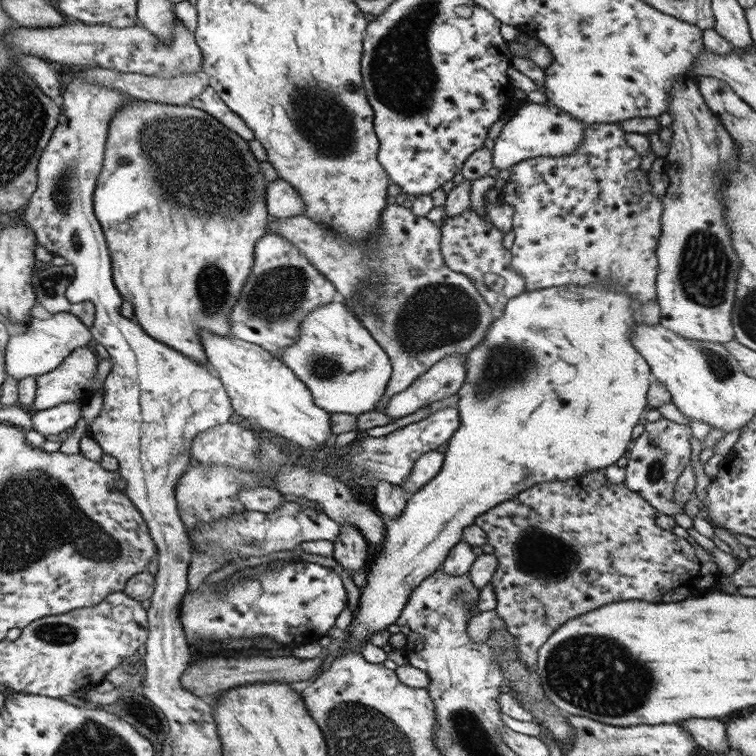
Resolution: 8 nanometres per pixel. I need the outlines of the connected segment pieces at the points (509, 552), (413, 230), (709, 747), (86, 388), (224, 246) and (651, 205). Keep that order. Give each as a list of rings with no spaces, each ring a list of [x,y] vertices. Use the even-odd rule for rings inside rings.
[[[589,470],[589,474],[584,479],[570,479],[569,481],[543,482],[532,485],[528,490],[521,491],[513,499],[500,502],[487,509],[484,513],[473,519],[473,524],[477,525],[486,534],[486,543],[493,548],[492,555],[497,558],[495,573],[491,575],[489,583],[495,594],[495,612],[499,616],[499,625],[511,634],[517,642],[519,657],[521,661],[529,667],[535,669],[537,664],[537,649],[545,643],[553,631],[561,627],[561,624],[575,618],[589,610],[596,609],[612,602],[637,599],[638,601],[665,603],[679,602],[689,597],[699,597],[711,593],[717,586],[717,580],[721,576],[717,563],[713,561],[711,551],[704,550],[697,543],[691,545],[682,537],[677,537],[671,530],[663,530],[655,524],[657,511],[645,502],[639,494],[631,492],[622,486],[622,482],[617,485],[607,485],[602,470]]]
[[[386,204],[379,217],[377,233],[365,241],[345,241],[329,227],[319,225],[303,214],[291,218],[275,217],[272,225],[275,228],[273,233],[293,243],[344,299],[353,302],[354,316],[388,357],[392,372],[381,399],[374,407],[376,412],[383,413],[395,394],[408,388],[439,360],[468,354],[482,342],[489,323],[494,319],[490,306],[469,278],[445,266],[440,252],[439,227],[425,217],[413,214],[403,204]]]
[[[691,718],[679,720],[677,725],[681,725],[689,735],[693,737],[696,746],[701,746],[710,755],[723,755],[728,752],[729,745],[725,739],[725,724],[717,719]]]
[[[91,345],[75,348],[66,358],[63,358],[63,361],[56,368],[35,377],[35,397],[30,403],[32,412],[54,408],[69,402],[79,402],[81,407],[87,404],[92,398],[91,396],[101,390],[95,388],[95,384],[93,384],[98,361],[99,359]]]
[[[131,100],[127,104],[121,104],[121,110],[117,110],[113,114],[113,118],[109,120],[102,169],[97,176],[92,196],[92,210],[100,224],[106,247],[109,250],[112,281],[122,300],[131,304],[134,314],[132,320],[135,320],[141,326],[141,330],[144,330],[145,334],[149,334],[153,341],[161,342],[164,346],[192,359],[192,362],[197,365],[209,368],[209,372],[212,373],[214,371],[202,348],[199,330],[209,330],[211,334],[217,334],[220,338],[230,336],[229,312],[239,298],[243,282],[250,275],[251,266],[253,266],[254,244],[266,233],[268,228],[267,209],[265,209],[265,184],[267,181],[261,173],[259,161],[253,156],[247,144],[247,141],[234,134],[232,130],[225,128],[216,118],[188,104],[173,106],[159,102]]]
[[[591,123],[583,130],[582,144],[573,150],[573,154],[565,154],[559,158],[547,158],[539,156],[528,158],[515,163],[509,173],[508,181],[501,187],[501,201],[513,208],[511,229],[513,230],[513,242],[509,252],[511,254],[511,270],[519,274],[525,280],[525,291],[537,289],[567,286],[587,286],[587,284],[605,284],[613,288],[623,290],[623,294],[629,296],[632,304],[645,304],[649,300],[656,300],[655,277],[657,276],[657,239],[660,233],[660,214],[662,211],[662,199],[654,196],[650,191],[646,172],[639,168],[640,156],[625,142],[625,131],[617,123]]]

